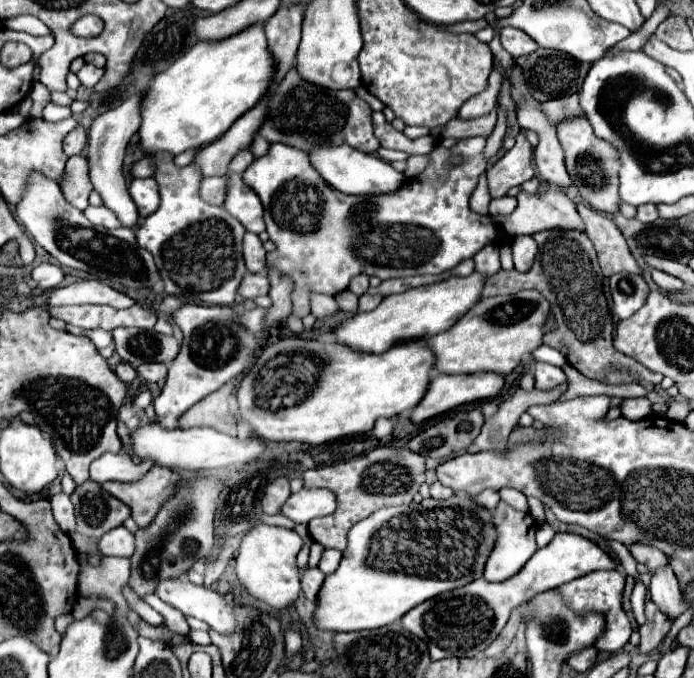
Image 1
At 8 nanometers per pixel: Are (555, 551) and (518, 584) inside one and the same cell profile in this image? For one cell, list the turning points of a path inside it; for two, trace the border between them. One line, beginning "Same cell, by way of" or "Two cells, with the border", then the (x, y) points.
Same cell, by way of (534, 567)

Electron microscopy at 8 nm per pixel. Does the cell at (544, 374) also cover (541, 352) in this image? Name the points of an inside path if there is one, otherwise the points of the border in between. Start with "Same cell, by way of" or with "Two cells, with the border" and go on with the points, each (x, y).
Two cells, with the border (535, 362), (548, 363), (563, 368)

